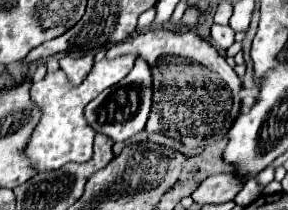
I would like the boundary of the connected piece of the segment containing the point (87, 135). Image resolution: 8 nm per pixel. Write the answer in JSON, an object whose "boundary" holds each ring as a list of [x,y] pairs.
{"boundary":[[[126,55],[126,57],[112,59],[112,61],[108,61],[108,59],[96,61],[92,71],[88,73],[88,77],[78,87],[72,87],[60,69],[56,73],[48,73],[42,81],[32,85],[30,99],[42,111],[42,115],[40,115],[40,121],[36,123],[32,135],[28,137],[22,153],[38,173],[60,169],[62,165],[66,165],[70,161],[82,163],[92,157],[94,129],[84,119],[84,107],[88,105],[88,101],[96,99],[100,91],[104,91],[104,89],[116,85],[120,79],[124,79],[132,71],[134,59],[136,57]]]}

